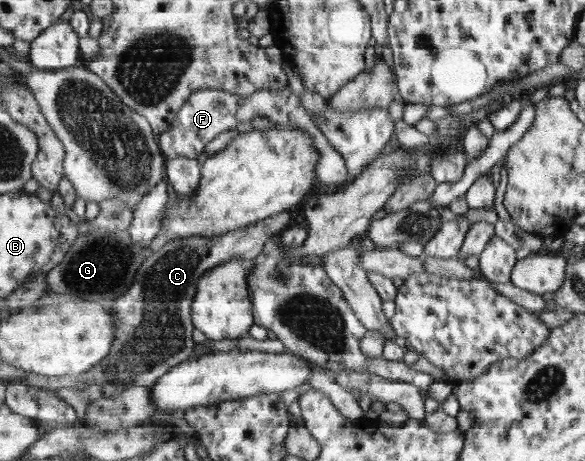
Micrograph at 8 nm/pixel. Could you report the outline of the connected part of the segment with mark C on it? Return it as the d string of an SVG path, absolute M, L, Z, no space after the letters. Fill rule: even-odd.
M280 212L270 219L238 228L222 236L174 239L166 243L158 252L150 254L146 263L136 275L136 281L131 285L129 292L125 296L116 298L116 300L107 301L107 303L112 304L110 308L114 308L116 317L118 317L118 326L116 326L116 334L114 334L116 340L114 340L110 355L98 367L84 374L84 386L87 388L91 384L98 385L103 390L98 398L116 395L116 392L124 391L128 387L136 385L153 386L162 376L188 361L197 345L192 340L192 330L195 328L192 308L193 301L197 296L198 282L202 275L208 273L212 268L216 268L223 263L227 264L232 260L258 259L266 249L269 240L279 236L282 231L293 225L293 222L294 212Z

